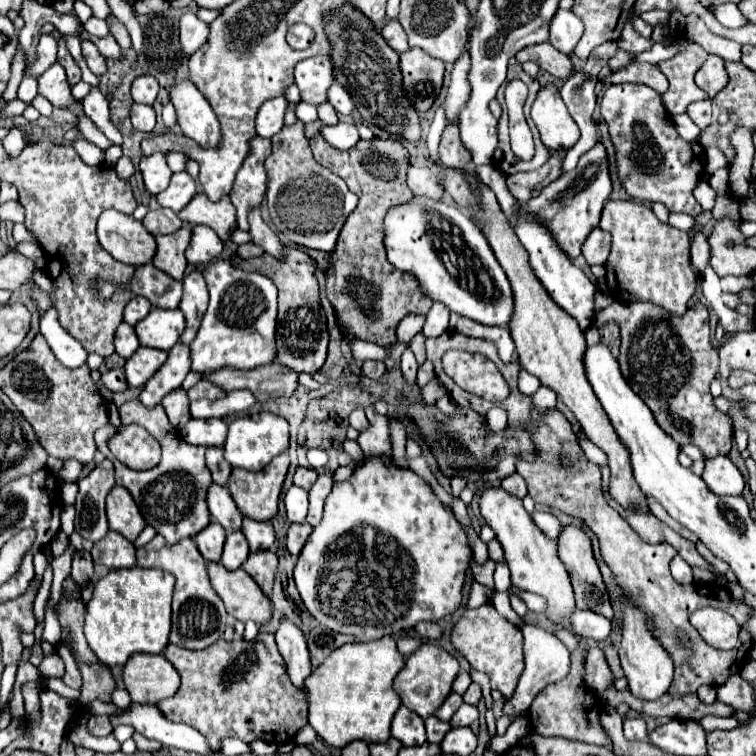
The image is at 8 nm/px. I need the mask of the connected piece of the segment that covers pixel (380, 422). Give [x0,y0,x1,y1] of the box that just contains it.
[357,404,392,458]

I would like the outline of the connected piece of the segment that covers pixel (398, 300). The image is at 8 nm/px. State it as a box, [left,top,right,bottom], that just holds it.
[310,132,432,344]

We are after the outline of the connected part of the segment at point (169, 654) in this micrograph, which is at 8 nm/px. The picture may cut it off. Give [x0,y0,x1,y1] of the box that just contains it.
[156,632,308,748]

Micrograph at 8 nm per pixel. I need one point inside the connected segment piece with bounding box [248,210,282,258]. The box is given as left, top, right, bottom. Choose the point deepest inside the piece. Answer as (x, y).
(262, 234)

